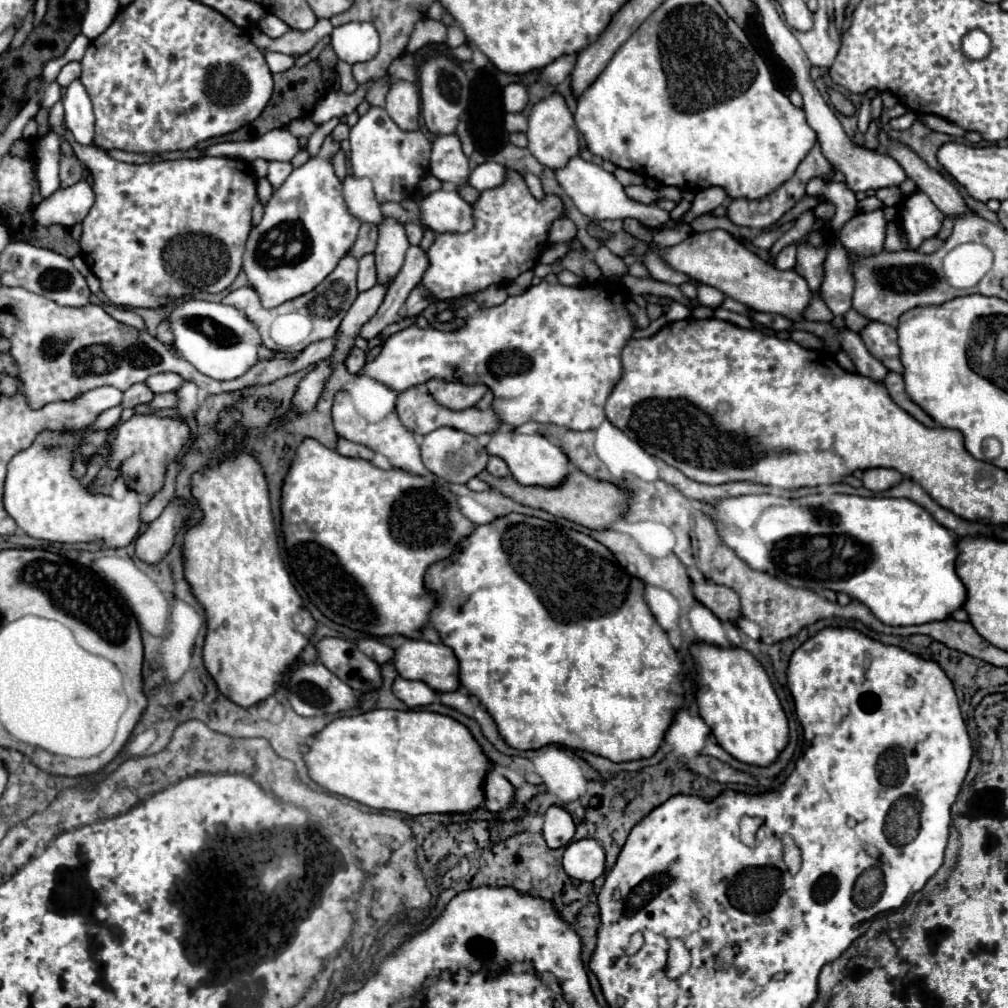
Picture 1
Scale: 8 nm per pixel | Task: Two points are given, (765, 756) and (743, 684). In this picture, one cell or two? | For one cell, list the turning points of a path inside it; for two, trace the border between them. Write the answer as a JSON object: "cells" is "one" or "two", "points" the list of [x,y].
{"cells":"one","points":[[762,760],[743,743],[739,709],[752,693]]}

